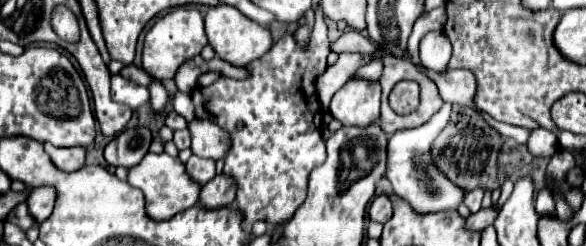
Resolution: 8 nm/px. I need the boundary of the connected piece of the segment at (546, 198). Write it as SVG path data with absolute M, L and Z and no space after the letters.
M540 189L536 195L536 211L538 215L554 215L554 199L548 189Z

